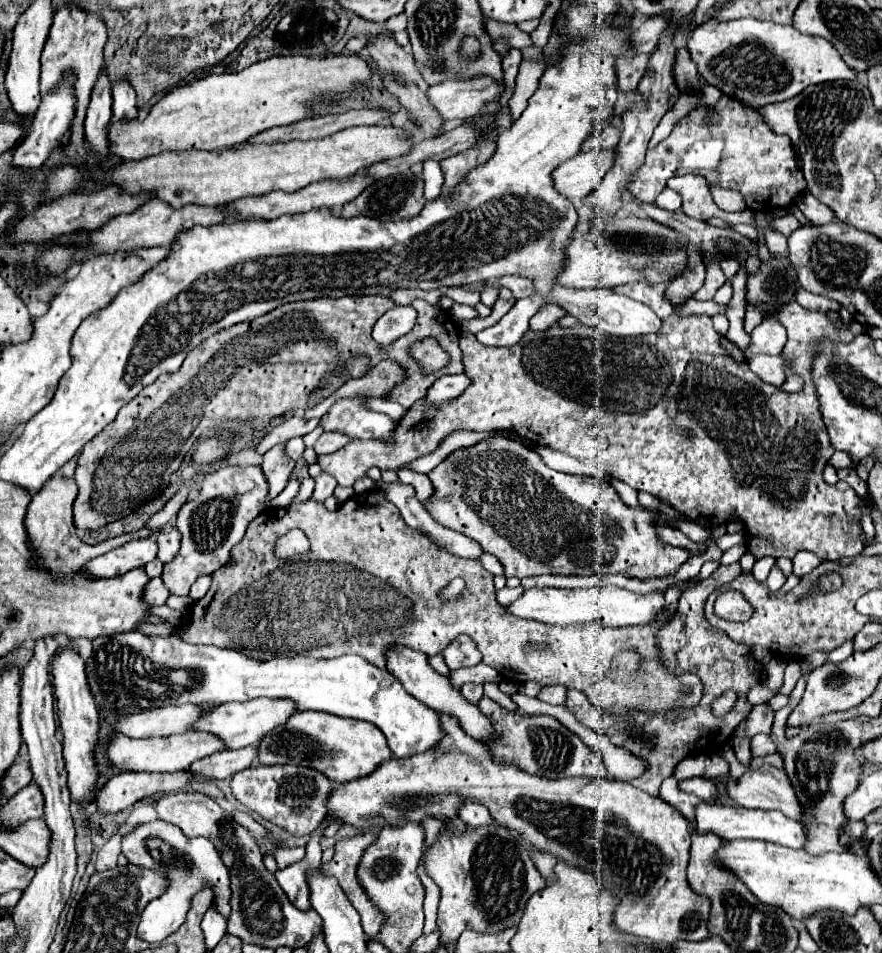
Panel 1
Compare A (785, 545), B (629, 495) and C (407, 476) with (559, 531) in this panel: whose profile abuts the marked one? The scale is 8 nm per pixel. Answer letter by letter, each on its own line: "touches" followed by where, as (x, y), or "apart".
A: touches (586, 476)
B: touches (626, 502)
C: touches (433, 488)

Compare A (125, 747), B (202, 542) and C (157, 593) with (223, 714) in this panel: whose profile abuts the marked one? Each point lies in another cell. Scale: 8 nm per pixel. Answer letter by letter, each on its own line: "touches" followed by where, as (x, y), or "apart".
A: touches (212, 735)
B: apart
C: apart

